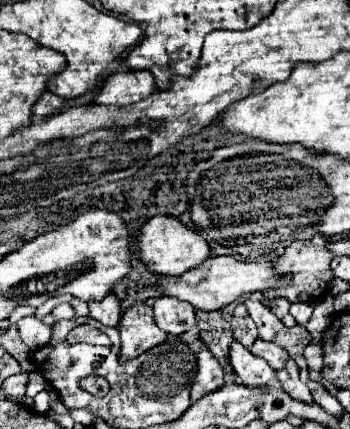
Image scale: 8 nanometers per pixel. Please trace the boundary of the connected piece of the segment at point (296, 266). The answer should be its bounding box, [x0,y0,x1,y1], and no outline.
[262,234,334,304]

